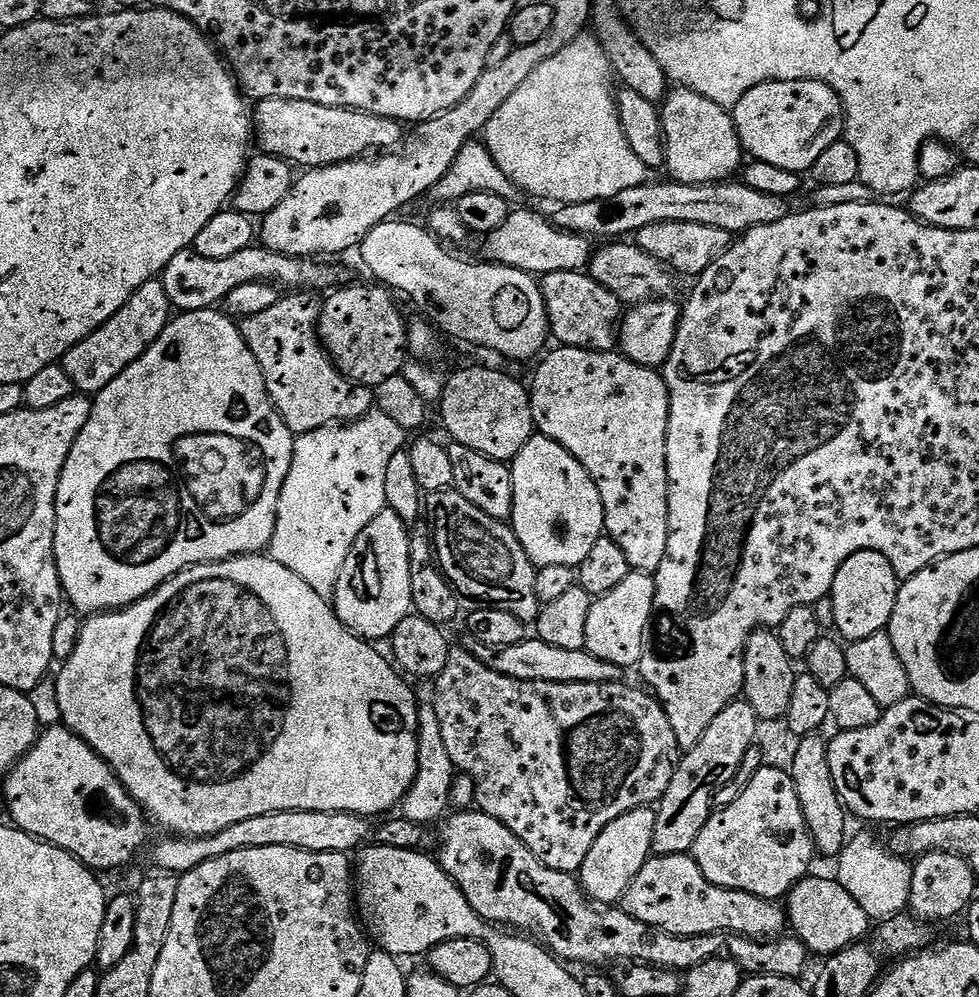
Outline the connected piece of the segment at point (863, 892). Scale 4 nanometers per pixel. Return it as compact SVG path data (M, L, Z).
M864 832L861 836L853 835L844 845L844 851L838 857L835 879L866 910L869 918L883 922L891 917L901 915L909 907L910 886L912 885L912 864L899 852L884 844L876 836Z

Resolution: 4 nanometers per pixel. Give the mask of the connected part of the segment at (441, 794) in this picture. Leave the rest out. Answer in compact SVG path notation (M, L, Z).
M421 691L418 696L420 703L420 713L418 714L418 774L414 778L410 790L398 805L399 815L403 819L418 822L425 826L432 826L432 823L435 825L449 811L448 795L452 792L452 783L455 782L456 776L458 777L458 770L454 766L454 762L450 762L450 753L446 751L446 745L442 738L442 726L438 726L438 714L431 704L432 698L433 693L431 691L424 693Z

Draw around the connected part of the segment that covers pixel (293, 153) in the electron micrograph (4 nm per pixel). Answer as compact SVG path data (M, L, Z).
M262 100L254 108L254 136L264 147L261 149L269 156L280 156L296 166L301 164L299 167L304 170L359 160L373 150L399 149L404 136L400 128L403 127L398 120L359 112L357 108L318 106L318 102Z

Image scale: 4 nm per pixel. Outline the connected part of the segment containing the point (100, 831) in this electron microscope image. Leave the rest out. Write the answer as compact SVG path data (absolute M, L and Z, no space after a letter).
M67 726L45 727L36 737L36 744L8 771L2 788L5 798L12 803L11 823L15 827L30 833L37 840L43 840L45 844L77 856L93 870L120 868L130 863L148 840L149 821L140 803L116 777L114 769Z

